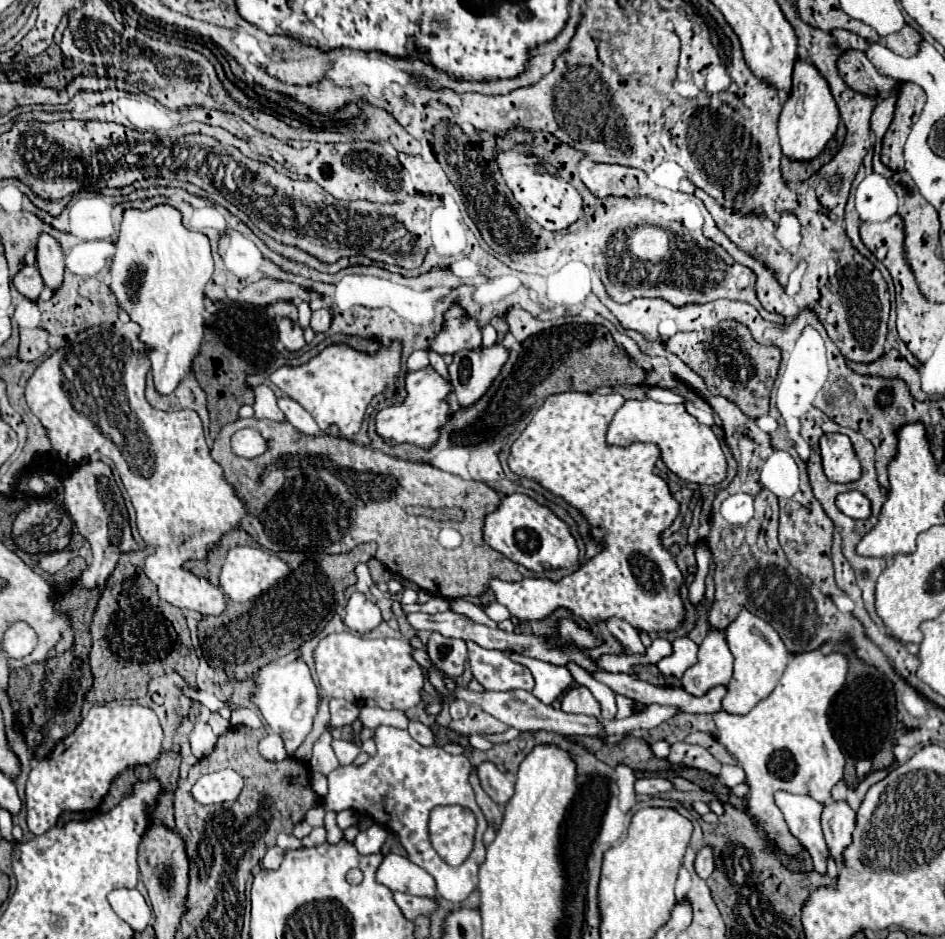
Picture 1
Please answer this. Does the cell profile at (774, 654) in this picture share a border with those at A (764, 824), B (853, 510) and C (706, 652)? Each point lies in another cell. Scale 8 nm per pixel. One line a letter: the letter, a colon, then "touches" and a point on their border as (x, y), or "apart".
A: touches (763, 698)
B: apart
C: touches (731, 655)

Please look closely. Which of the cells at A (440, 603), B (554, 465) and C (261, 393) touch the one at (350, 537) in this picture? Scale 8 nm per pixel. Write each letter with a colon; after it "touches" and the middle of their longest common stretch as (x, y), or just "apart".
A: touches (442, 596)
B: touches (503, 580)
C: touches (269, 419)

